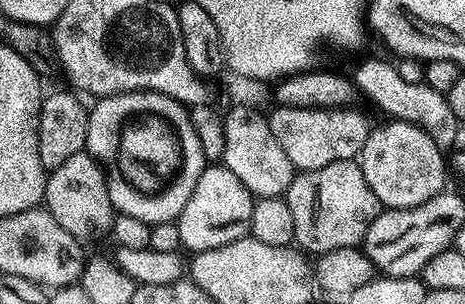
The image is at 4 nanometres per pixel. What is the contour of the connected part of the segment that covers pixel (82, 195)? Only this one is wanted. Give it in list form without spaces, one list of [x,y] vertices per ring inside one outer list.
[[[87,152],[70,156],[66,164],[58,164],[56,170],[47,175],[44,183],[43,205],[70,232],[70,236],[87,240],[95,234],[107,235],[112,228],[114,211],[108,191],[108,179],[104,176],[104,168]]]

